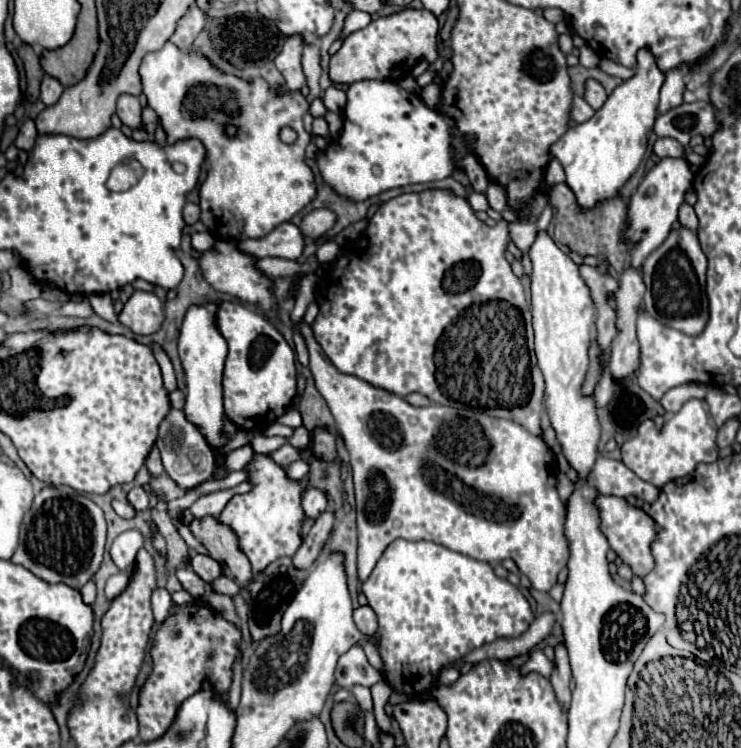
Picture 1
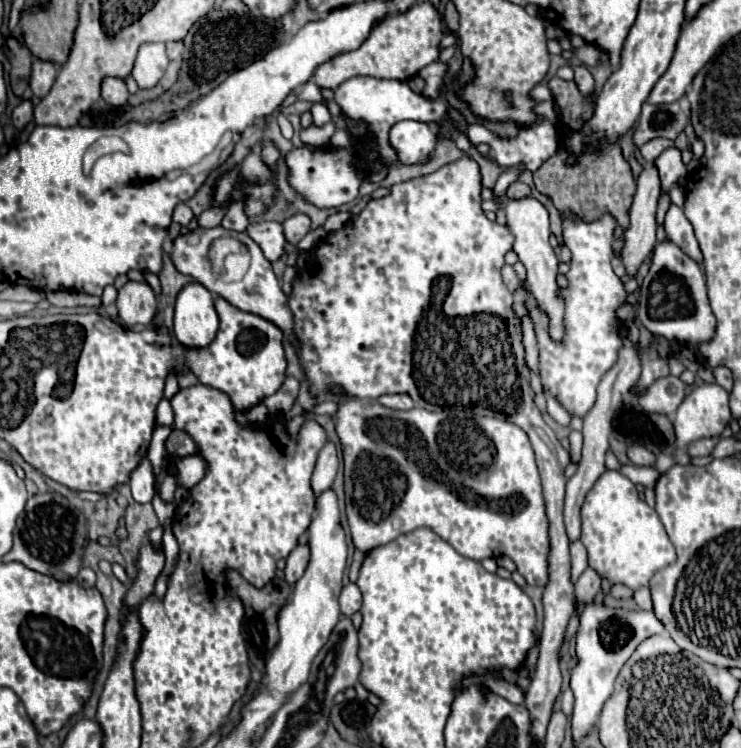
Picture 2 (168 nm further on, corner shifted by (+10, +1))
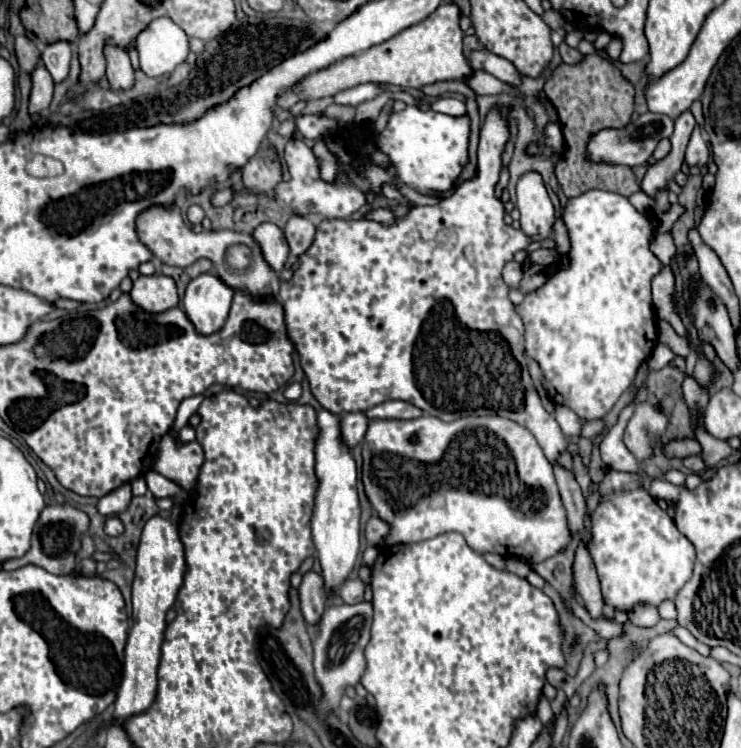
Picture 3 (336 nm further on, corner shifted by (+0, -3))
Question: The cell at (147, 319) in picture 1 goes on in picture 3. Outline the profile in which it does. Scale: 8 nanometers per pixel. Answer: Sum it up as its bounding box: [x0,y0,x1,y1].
[130,274,178,314]

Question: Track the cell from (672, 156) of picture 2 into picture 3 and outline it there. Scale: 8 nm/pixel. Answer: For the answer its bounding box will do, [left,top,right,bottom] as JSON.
[686,128,708,164]

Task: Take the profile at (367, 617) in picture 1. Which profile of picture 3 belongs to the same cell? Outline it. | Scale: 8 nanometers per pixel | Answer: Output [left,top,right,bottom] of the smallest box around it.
[340,580,366,604]

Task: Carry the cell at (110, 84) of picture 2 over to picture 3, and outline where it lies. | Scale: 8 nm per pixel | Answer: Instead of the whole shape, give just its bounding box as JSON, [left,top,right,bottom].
[106,46,134,92]

